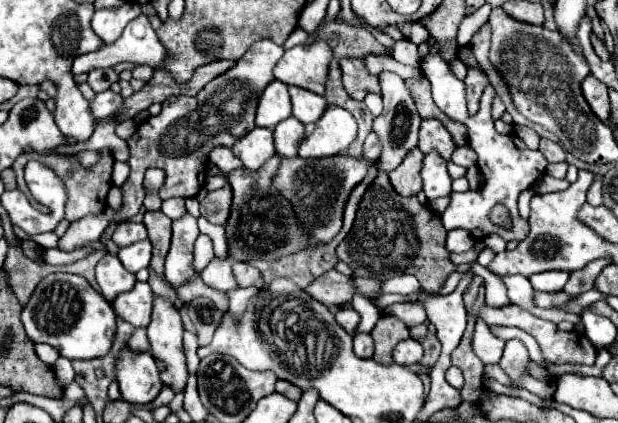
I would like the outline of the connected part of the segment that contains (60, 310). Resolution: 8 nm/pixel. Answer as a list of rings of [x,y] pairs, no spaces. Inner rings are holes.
[[[53,273],[41,279],[21,313],[27,337],[33,343],[47,343],[65,359],[95,359],[103,357],[115,337],[115,311],[97,293],[85,277],[71,273]]]

